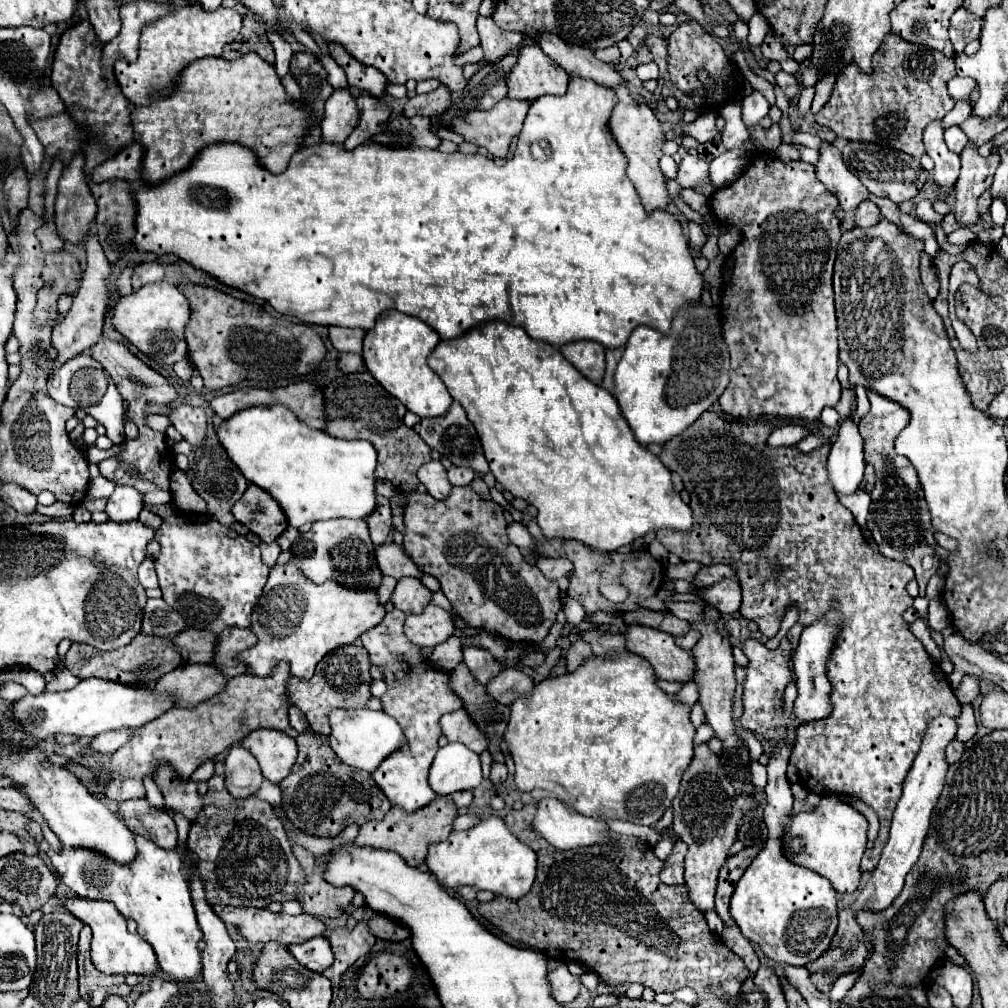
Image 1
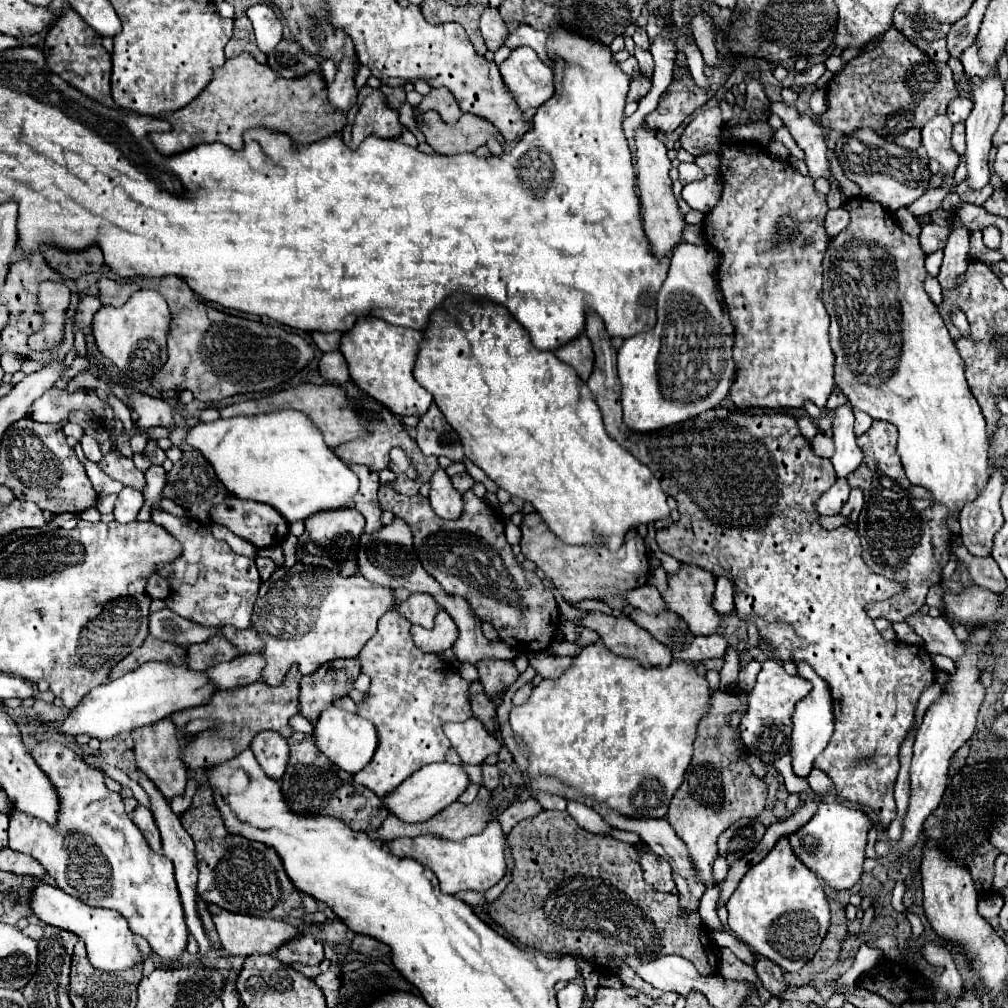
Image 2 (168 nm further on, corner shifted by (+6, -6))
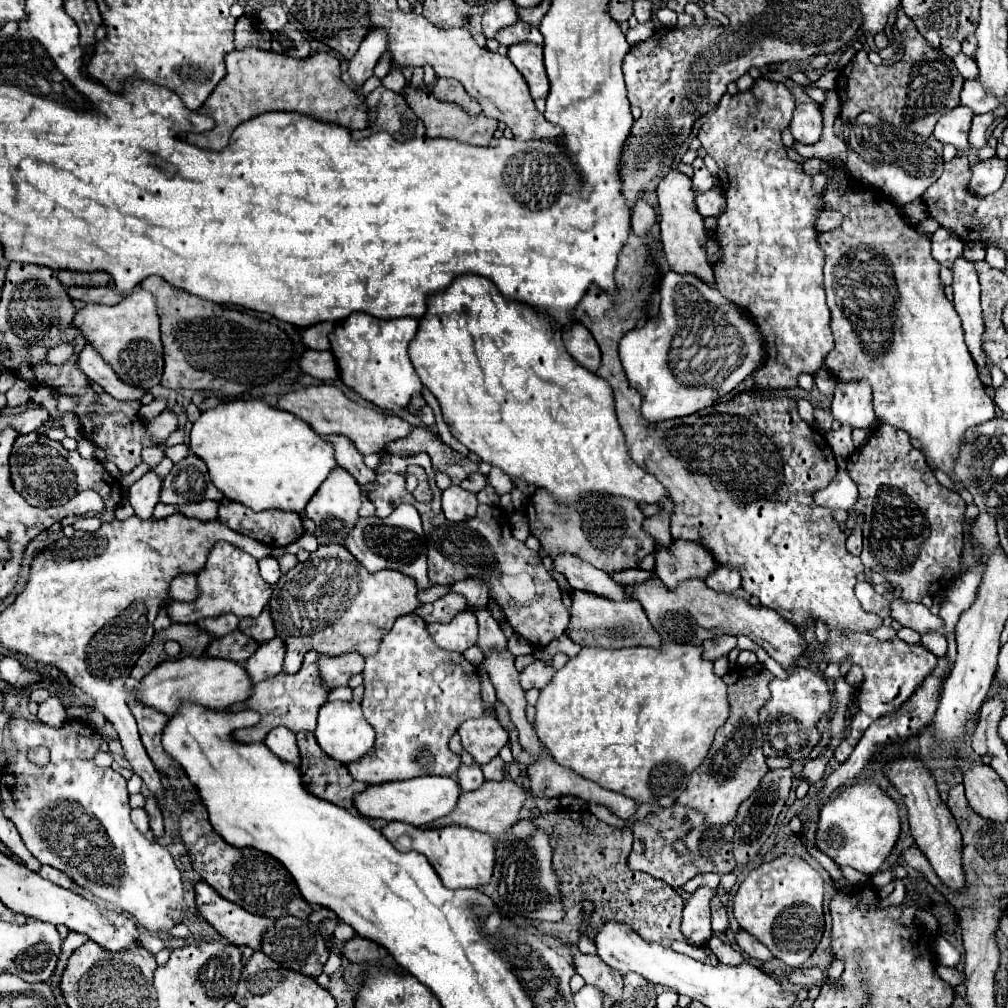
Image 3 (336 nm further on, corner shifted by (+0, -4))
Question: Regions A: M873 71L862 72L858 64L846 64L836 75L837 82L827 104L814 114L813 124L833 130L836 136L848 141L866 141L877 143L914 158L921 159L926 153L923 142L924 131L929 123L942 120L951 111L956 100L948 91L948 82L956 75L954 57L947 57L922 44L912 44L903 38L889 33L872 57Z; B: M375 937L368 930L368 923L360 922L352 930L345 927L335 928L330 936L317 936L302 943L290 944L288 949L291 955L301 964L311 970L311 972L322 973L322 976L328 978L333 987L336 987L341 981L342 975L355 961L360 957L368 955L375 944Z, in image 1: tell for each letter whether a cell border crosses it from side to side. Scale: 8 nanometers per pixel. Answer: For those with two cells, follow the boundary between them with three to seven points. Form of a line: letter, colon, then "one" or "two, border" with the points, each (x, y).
A: one
B: two, border (328, 939), (333, 960), (321, 972)

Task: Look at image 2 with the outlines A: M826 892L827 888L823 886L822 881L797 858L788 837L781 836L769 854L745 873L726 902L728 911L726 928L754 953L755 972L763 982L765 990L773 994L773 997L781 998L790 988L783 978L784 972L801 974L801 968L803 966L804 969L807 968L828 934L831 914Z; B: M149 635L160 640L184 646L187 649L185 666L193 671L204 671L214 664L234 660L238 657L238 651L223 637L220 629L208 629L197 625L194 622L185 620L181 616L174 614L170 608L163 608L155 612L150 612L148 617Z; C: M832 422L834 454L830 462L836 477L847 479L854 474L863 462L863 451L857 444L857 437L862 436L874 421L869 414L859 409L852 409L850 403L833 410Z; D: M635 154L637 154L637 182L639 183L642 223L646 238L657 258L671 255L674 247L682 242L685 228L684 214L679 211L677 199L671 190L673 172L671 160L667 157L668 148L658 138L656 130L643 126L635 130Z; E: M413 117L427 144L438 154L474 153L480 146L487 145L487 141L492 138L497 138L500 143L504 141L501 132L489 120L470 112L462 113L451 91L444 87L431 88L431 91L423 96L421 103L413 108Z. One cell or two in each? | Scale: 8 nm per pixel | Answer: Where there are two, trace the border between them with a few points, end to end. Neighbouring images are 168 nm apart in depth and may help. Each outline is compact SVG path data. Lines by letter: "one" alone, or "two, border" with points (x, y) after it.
A: two, border (755, 955), (758, 954), (768, 958), (784, 971)
B: two, border (219, 633), (215, 633), (203, 641), (191, 643), (185, 648)
C: two, border (854, 409), (853, 432), (858, 436)
D: one
E: two, border (462, 113), (457, 121), (452, 124), (447, 123), (433, 109), (425, 111), (416, 119)

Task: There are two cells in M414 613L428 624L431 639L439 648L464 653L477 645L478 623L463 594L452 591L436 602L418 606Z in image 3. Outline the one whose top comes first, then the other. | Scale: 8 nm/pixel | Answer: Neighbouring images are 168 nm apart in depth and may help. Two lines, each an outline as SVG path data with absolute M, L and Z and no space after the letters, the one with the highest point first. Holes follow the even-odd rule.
M450 592L433 603L425 603L414 611L429 624L448 623L454 620L460 612L468 610L467 600L463 594Z
M472 610L460 612L451 622L433 623L427 628L431 639L444 650L464 653L477 645L478 623Z

